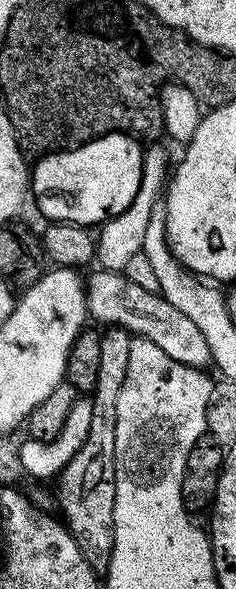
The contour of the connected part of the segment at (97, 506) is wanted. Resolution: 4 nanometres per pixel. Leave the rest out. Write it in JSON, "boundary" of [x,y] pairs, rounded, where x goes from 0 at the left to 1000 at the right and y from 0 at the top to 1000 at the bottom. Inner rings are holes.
{"boundary":[[[513,553],[436,559],[424,567],[424,632],[407,632],[407,659],[390,671],[390,727],[373,727],[373,747],[305,774],[305,781],[237,813],[246,859],[263,864],[271,891],[322,917],[339,937],[403,969],[445,969],[466,958],[466,939],[483,929],[483,857],[492,822],[483,820],[483,735],[492,733],[492,679],[542,635],[542,598],[559,569]],[[432,778],[432,818],[394,818],[381,803]]]}

